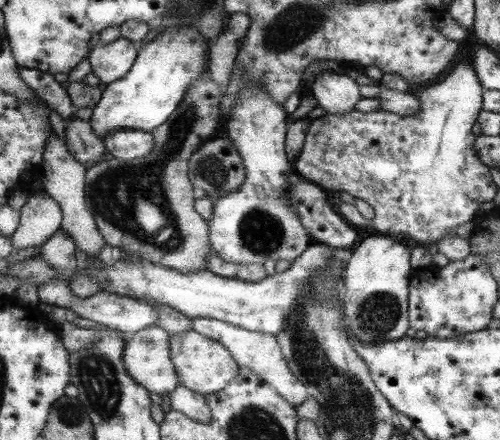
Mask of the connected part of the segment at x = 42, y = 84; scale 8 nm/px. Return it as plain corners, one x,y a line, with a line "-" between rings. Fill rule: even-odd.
18,67
20,78
37,94
49,110
55,110
66,122
75,116
76,109
72,105
67,88
61,86
53,75
44,71

